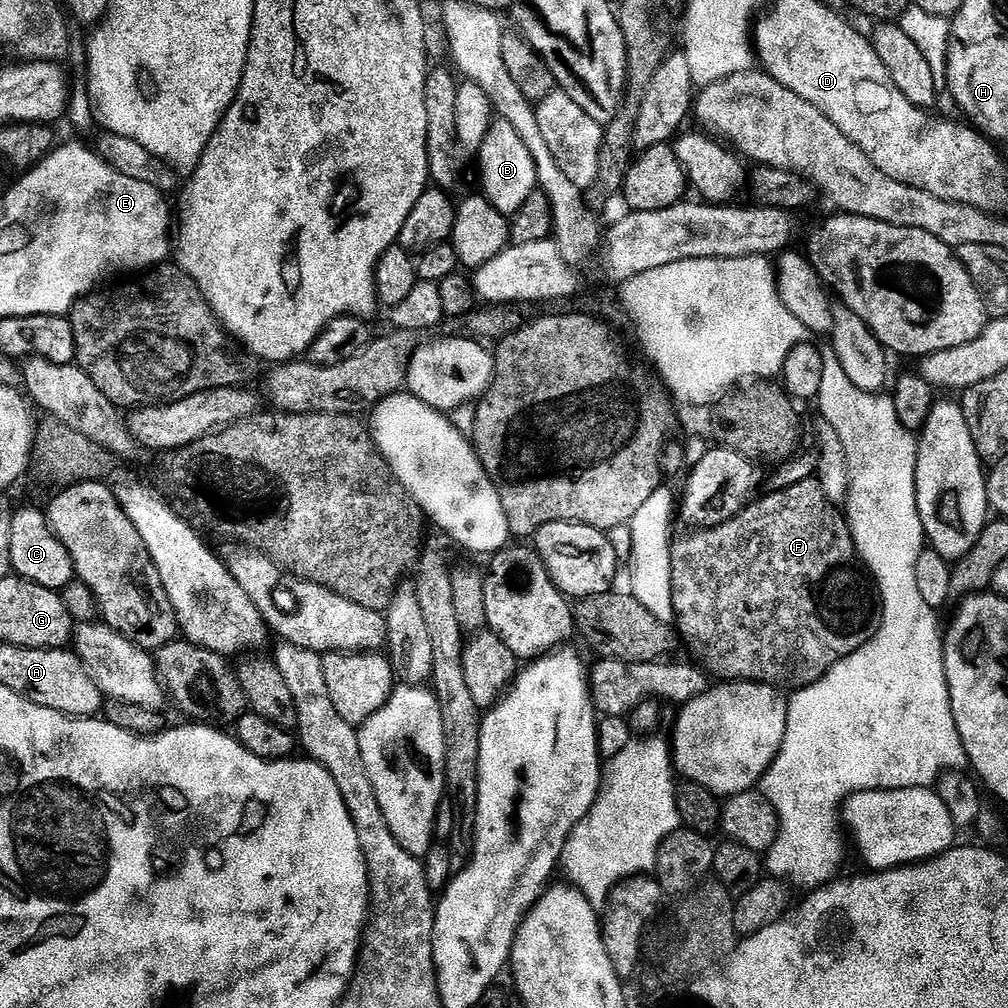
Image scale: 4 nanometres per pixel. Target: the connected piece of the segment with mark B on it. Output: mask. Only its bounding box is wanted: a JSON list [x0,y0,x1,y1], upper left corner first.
[476,118,538,218]

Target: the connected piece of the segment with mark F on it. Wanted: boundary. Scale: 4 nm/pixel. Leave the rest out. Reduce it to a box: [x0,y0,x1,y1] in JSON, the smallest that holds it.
[671,478,882,690]

